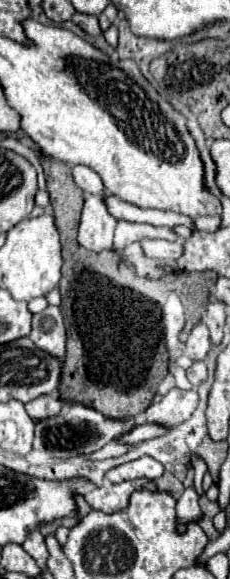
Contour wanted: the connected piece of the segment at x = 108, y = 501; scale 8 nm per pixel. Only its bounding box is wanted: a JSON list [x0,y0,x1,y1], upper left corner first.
[85,478,157,514]

